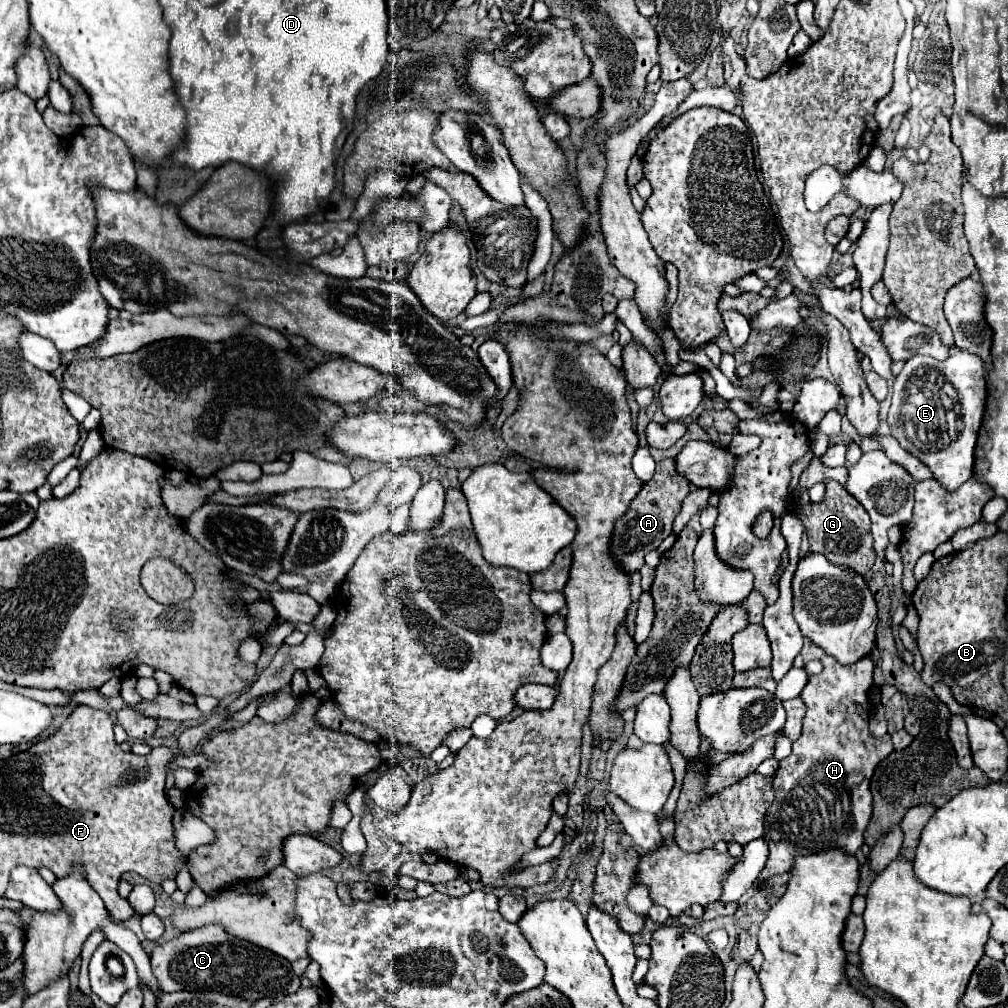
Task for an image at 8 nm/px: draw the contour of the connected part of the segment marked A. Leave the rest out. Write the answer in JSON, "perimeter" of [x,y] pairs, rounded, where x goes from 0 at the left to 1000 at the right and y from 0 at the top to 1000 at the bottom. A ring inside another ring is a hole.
{"perimeter":[[[660,454],[652,460],[650,472],[638,480],[636,488],[632,490],[632,494],[626,498],[624,506],[620,508],[618,514],[612,516],[610,520],[610,528],[608,528],[608,538],[606,538],[606,548],[610,552],[610,556],[624,567],[628,569],[630,565],[634,565],[640,556],[638,552],[646,546],[650,546],[664,530],[666,530],[666,522],[670,512],[676,506],[676,498],[678,494],[684,490],[684,478],[672,470],[670,466],[670,456]]]}

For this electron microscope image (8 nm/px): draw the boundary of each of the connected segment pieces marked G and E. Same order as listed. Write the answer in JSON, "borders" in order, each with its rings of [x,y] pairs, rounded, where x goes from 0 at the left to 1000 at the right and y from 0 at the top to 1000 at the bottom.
{"borders":[[[[816,476],[818,480],[818,496],[814,500],[801,500],[791,506],[791,512],[799,520],[799,528],[803,530],[805,548],[816,550],[822,558],[828,558],[830,562],[844,563],[846,567],[858,571],[866,558],[868,558],[868,546],[866,546],[866,534],[864,534],[864,516],[858,504],[840,490],[840,486],[828,478],[828,476]]],[[[945,345],[943,353],[936,359],[920,355],[920,353],[906,353],[898,361],[896,369],[888,373],[886,401],[884,401],[882,417],[880,417],[884,423],[884,433],[902,450],[918,458],[928,470],[928,476],[945,488],[965,472],[965,450],[967,450],[967,440],[969,440],[969,429],[973,425],[973,417],[977,409],[977,395],[979,395],[977,365],[969,351],[961,351],[951,345]]]]}

